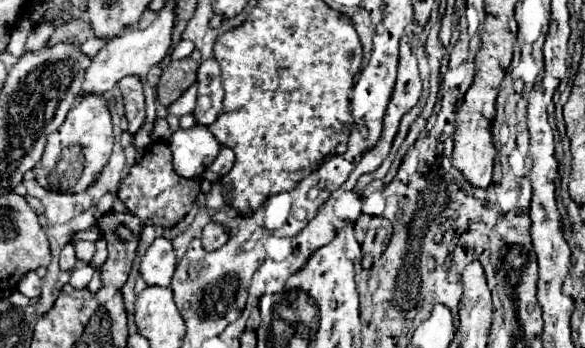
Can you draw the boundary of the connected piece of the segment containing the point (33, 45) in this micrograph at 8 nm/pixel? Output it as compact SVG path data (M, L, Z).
M49 22L39 24L39 26L29 34L29 38L27 38L27 42L25 42L25 52L41 50L41 48L47 44L47 40L49 40L51 34L53 34L53 26L51 26Z

